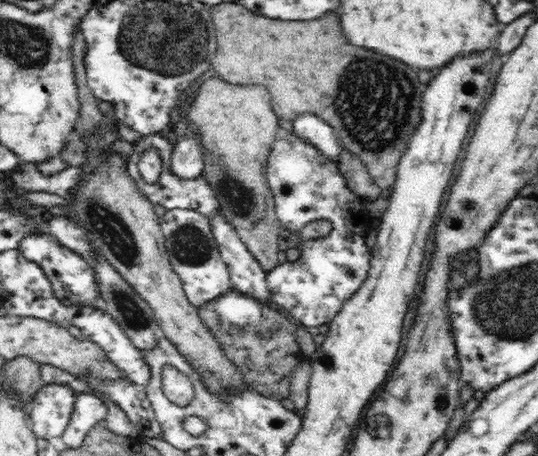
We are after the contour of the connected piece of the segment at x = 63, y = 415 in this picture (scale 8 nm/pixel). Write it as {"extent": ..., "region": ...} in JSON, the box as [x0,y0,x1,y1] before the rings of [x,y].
{"extent":[29,382,77,440],"region":[[[50,382],[34,396],[29,416],[38,440],[56,438],[64,432],[77,394],[68,384]]]}

